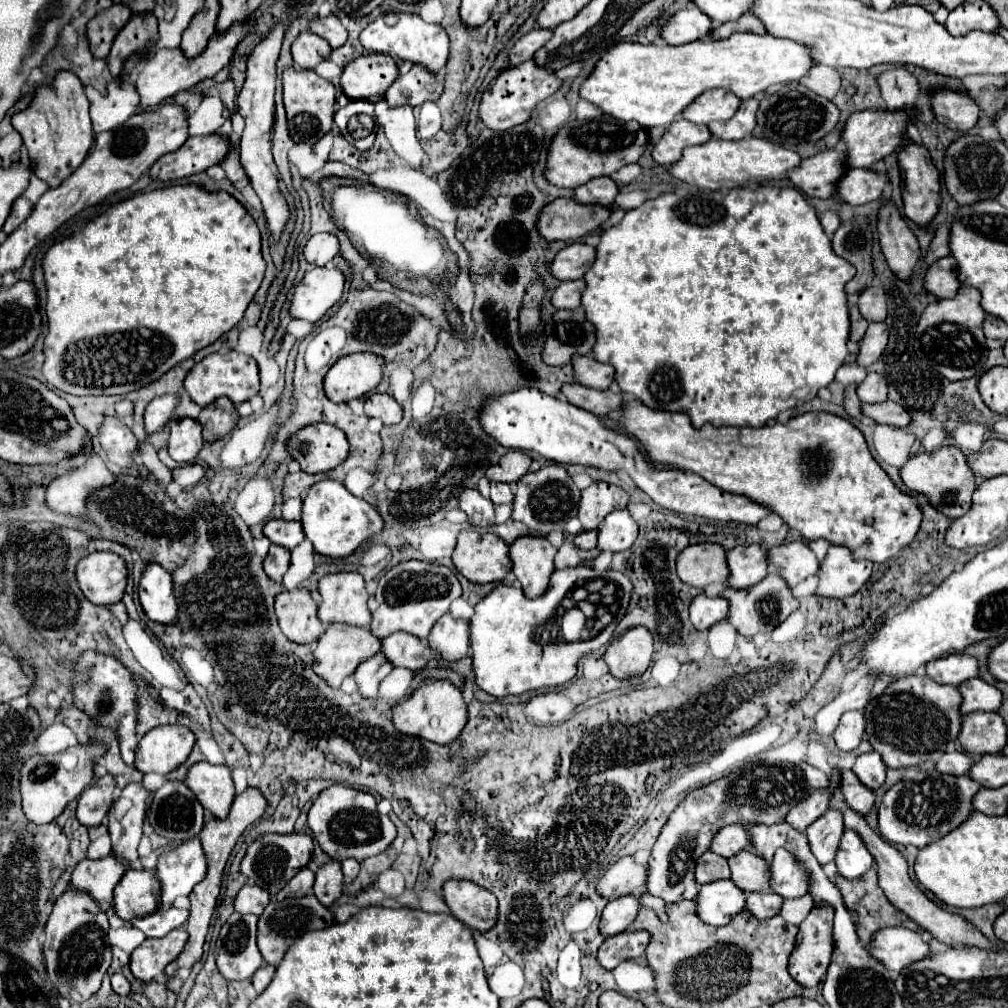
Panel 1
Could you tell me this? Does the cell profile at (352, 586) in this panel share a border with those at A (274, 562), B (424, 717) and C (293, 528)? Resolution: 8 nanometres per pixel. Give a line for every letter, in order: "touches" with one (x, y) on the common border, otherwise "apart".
A: apart
B: apart
C: apart

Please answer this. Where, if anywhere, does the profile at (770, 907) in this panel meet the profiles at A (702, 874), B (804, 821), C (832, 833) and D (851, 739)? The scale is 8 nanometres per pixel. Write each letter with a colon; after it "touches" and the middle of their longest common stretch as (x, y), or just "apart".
A: apart
B: apart
C: apart
D: apart

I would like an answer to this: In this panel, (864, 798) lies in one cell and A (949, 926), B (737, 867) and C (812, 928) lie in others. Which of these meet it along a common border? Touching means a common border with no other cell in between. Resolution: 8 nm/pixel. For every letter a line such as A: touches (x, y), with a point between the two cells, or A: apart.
A: touches (848, 805)
B: apart
C: apart

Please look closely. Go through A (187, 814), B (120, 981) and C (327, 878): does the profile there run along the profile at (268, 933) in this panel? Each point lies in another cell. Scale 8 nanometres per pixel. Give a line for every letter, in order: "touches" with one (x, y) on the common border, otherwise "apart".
A: apart
B: apart
C: touches (319, 900)

